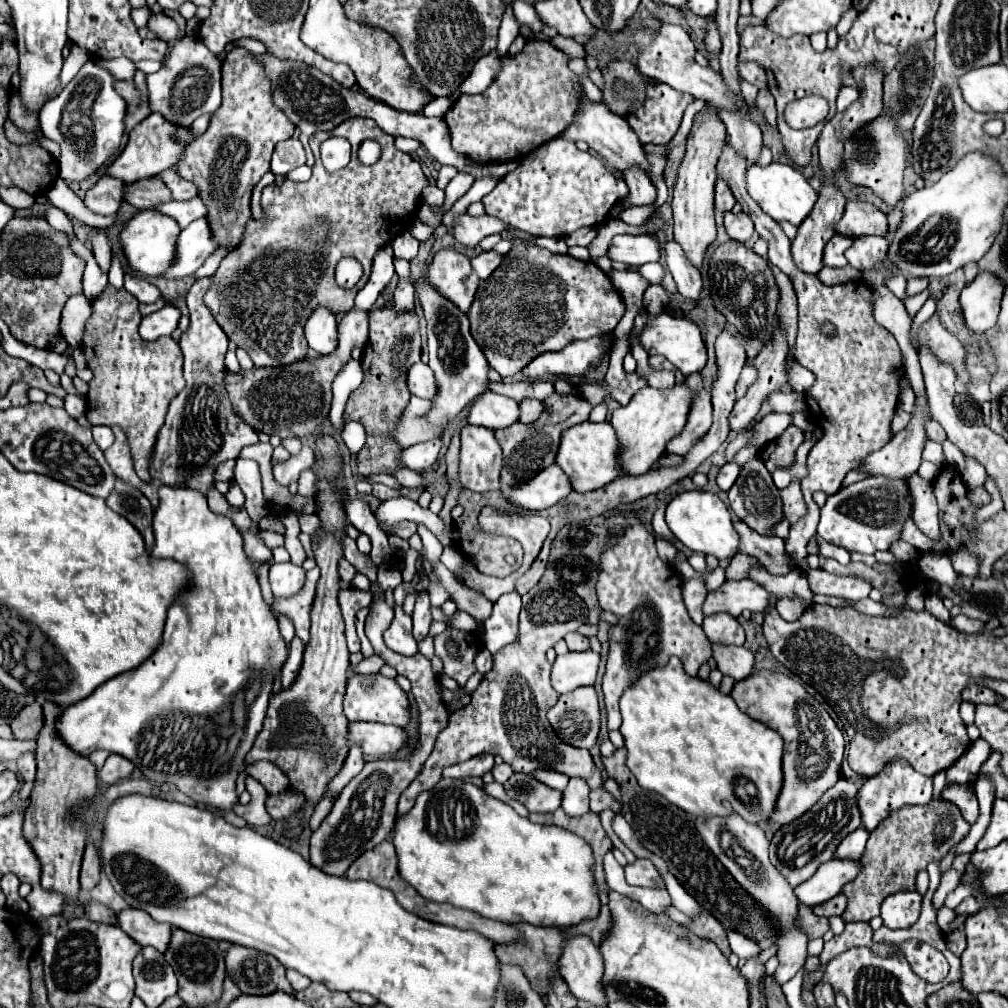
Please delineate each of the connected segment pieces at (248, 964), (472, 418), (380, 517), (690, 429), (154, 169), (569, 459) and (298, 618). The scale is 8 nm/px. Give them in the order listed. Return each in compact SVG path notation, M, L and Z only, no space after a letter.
M231 946L225 956L225 964L229 978L243 994L273 994L277 990L285 990L293 996L293 988L285 978L285 968L269 954Z
M491 390L477 396L477 400L469 406L469 414L467 414L469 424L485 426L491 430L511 426L517 420L519 420L519 404Z
M397 496L397 498L381 502L379 508L375 510L375 518L385 530L391 530L393 526L397 526L403 520L409 520L409 522L423 524L425 528L429 528L439 538L439 542L445 546L451 546L457 540L455 530L447 528L437 514L429 512L429 508L421 508L419 502L411 500L411 498Z
M689 374L685 378L685 382L687 382L689 390L693 392L691 410L687 414L687 424L685 424L683 432L677 434L667 444L667 452L681 454L681 456L685 456L689 452L689 448L701 436L705 436L705 432L709 430L709 424L711 424L711 394L709 394L701 374Z
M151 114L129 132L129 142L127 142L125 150L117 156L117 160L107 168L105 174L113 176L117 180L123 180L127 184L135 182L135 180L141 180L141 178L157 176L157 172L163 172L163 170L171 168L179 160L179 156L185 150L185 142L189 142L189 138L191 138L189 128L173 126L163 116Z
M583 422L573 428L567 428L561 434L561 446L557 450L557 466L567 474L571 488L575 492L589 492L607 486L619 476L619 464L617 464L617 436L609 422L593 424Z
M315 566L313 570L307 572L307 582L301 588L301 592L289 600L277 598L275 600L275 610L285 614L293 626L295 626L295 634L303 640L303 644L309 642L309 626L311 626L311 604L315 600L315 586L319 580L319 568Z

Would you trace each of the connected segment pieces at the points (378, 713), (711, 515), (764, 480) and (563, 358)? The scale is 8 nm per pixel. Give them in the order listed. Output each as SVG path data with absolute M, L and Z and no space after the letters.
M379 672L377 674L355 674L347 682L343 712L351 722L353 720L367 720L367 722L373 720L373 722L383 722L383 724L405 726L409 720L409 700L395 680L385 678Z
M699 488L677 494L667 506L665 520L671 532L693 552L713 554L721 562L725 562L725 560L731 560L739 550L739 536L733 528L729 508L723 504L723 500L717 494L711 494Z
M753 458L741 466L739 478L729 490L729 502L731 502L731 510L739 516L739 520L743 520L749 528L753 528L759 534L769 534L769 528L783 518L783 504L779 498L779 490L759 458Z
M601 338L577 340L567 344L559 352L545 352L531 360L521 372L527 378L549 378L549 376L581 376L587 368L595 366L603 356Z

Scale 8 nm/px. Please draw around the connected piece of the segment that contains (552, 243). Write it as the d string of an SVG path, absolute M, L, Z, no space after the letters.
M539 236L539 238L535 238L535 244L537 246L543 246L543 248L547 248L549 252L557 252L557 254L567 254L567 244L565 244L565 240L563 238L547 238L547 236Z

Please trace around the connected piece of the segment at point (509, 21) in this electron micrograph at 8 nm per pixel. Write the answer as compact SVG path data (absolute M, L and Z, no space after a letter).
M507 4L507 10L503 14L503 22L501 22L501 28L499 28L499 44L497 44L499 56L505 56L509 52L509 46L517 36L519 36L519 24L513 16L511 4Z

